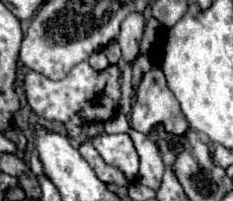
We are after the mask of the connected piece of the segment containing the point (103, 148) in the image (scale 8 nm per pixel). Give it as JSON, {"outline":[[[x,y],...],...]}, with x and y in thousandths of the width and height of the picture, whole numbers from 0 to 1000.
{"outline":[[[438,662],[438,672],[412,672],[395,692],[395,721],[464,821],[524,851],[549,900],[584,900],[592,771],[584,771],[575,721],[567,721],[549,672]]]}

